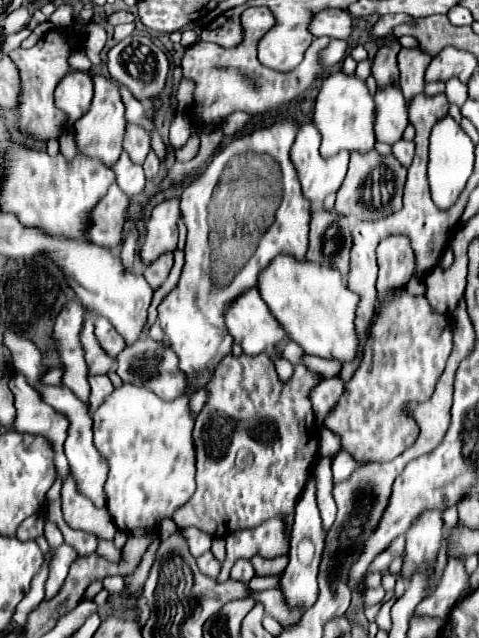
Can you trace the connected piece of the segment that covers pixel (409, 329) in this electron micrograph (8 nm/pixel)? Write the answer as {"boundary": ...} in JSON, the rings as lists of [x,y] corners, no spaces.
{"boundary":[[[394,234],[384,238],[378,244],[378,304],[380,312],[376,314],[374,322],[368,330],[368,340],[364,346],[364,360],[354,372],[352,380],[346,384],[346,390],[338,402],[338,406],[326,416],[324,424],[334,434],[340,436],[342,448],[352,454],[354,460],[366,460],[366,462],[390,462],[394,456],[402,454],[406,448],[414,444],[414,440],[420,434],[420,428],[414,418],[408,416],[406,404],[412,402],[426,402],[434,394],[434,386],[438,378],[444,372],[446,360],[452,352],[452,326],[450,318],[432,310],[428,300],[424,296],[410,296],[406,292],[406,282],[416,272],[416,256],[410,246],[410,238],[402,234]]]}

